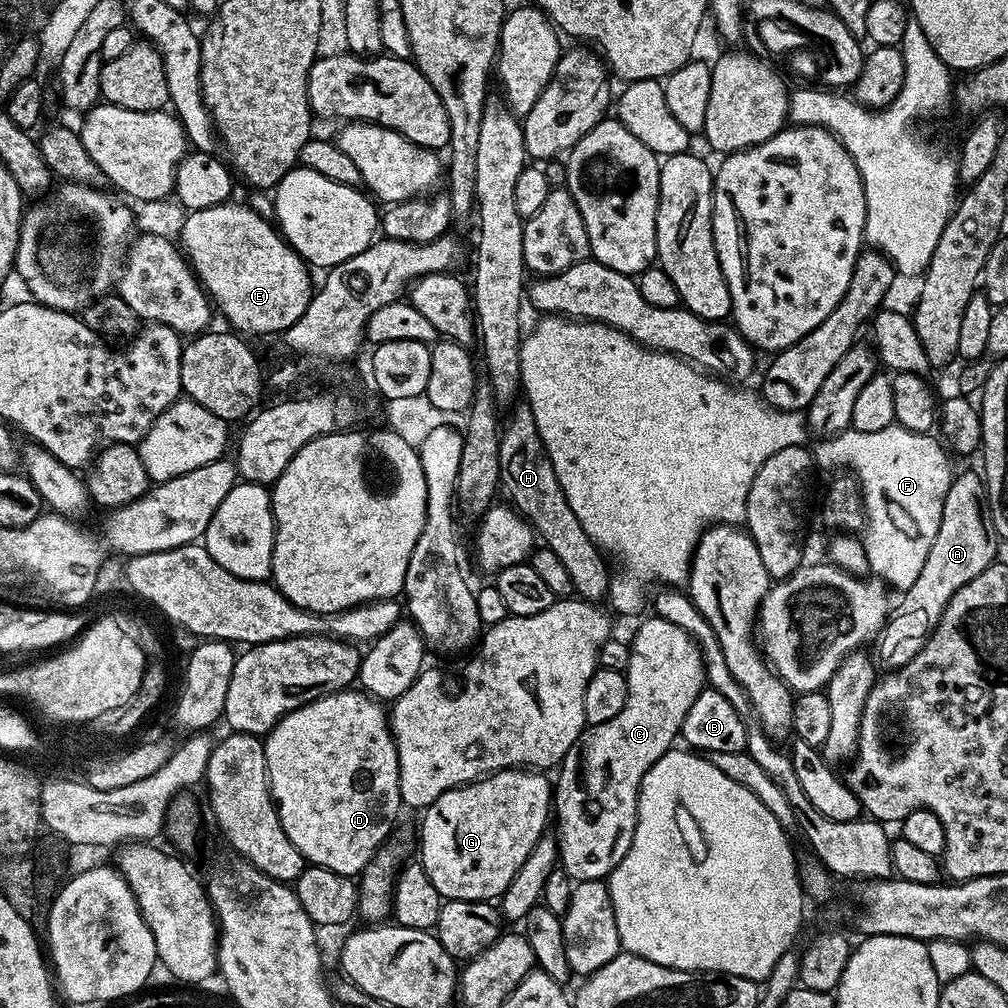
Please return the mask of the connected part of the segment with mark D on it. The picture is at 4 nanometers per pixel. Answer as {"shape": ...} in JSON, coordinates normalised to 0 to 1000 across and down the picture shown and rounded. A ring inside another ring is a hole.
{"shape":[[[338,685],[328,687],[326,690],[316,690],[296,704],[284,708],[261,731],[264,748],[264,764],[266,765],[266,783],[270,786],[270,794],[274,798],[274,807],[280,815],[280,823],[284,823],[284,831],[296,839],[307,858],[331,863],[331,867],[339,867],[350,871],[356,870],[361,860],[369,854],[379,838],[390,828],[389,816],[393,809],[399,806],[397,797],[397,769],[395,768],[395,744],[389,731],[389,723],[385,720],[386,707],[378,695],[368,691],[360,685]]]}

